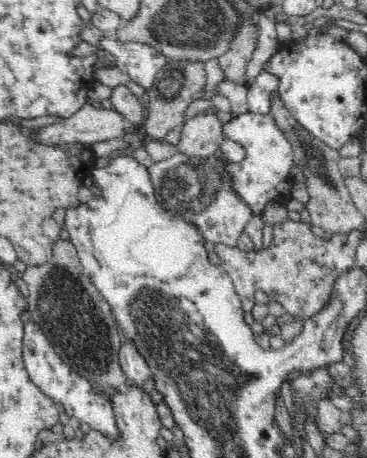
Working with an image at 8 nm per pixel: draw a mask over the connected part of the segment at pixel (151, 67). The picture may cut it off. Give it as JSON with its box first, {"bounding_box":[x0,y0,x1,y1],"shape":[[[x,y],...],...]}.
{"bounding_box":[100,34,167,94],"shape":[[[114,34],[102,38],[100,45],[114,56],[115,67],[145,88],[146,94],[157,80],[158,72],[167,64],[165,55],[158,49],[138,42],[121,42]]]}

